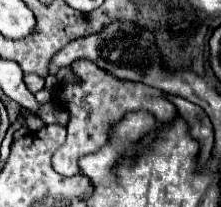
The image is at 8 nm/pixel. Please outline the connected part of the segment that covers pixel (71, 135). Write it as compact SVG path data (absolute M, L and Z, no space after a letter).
M77 59L71 63L73 71L81 77L79 85L59 85L55 91L55 99L61 101L63 107L69 109L71 119L67 125L67 141L63 147L57 149L53 157L53 165L61 175L79 175L79 159L97 153L107 139L111 137L111 127L119 123L125 113L131 111L147 111L151 113L163 127L171 125L177 119L177 107L167 99L167 93L155 87L149 87L145 83L133 83L117 79L109 73L103 73L93 61L89 59Z

